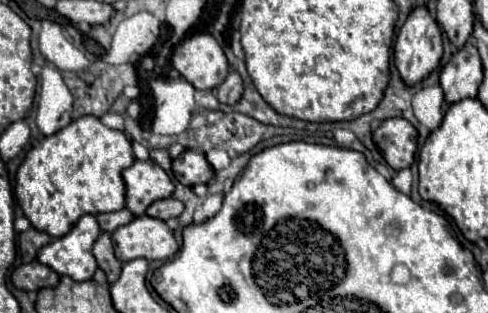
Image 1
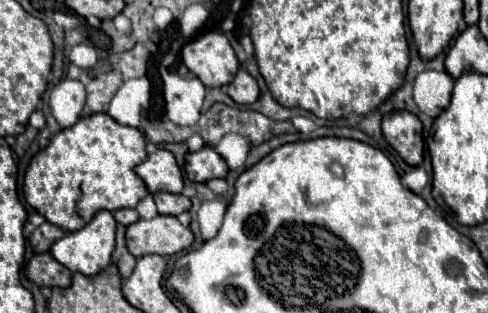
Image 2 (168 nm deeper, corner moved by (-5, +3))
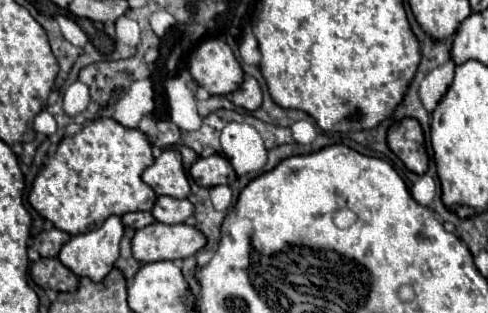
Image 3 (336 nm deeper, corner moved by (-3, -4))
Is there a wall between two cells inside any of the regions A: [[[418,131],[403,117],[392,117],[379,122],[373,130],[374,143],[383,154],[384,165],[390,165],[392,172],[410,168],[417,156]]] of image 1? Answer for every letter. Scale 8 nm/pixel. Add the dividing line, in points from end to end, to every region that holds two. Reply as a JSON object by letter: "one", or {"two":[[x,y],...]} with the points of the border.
{"A":"one"}

